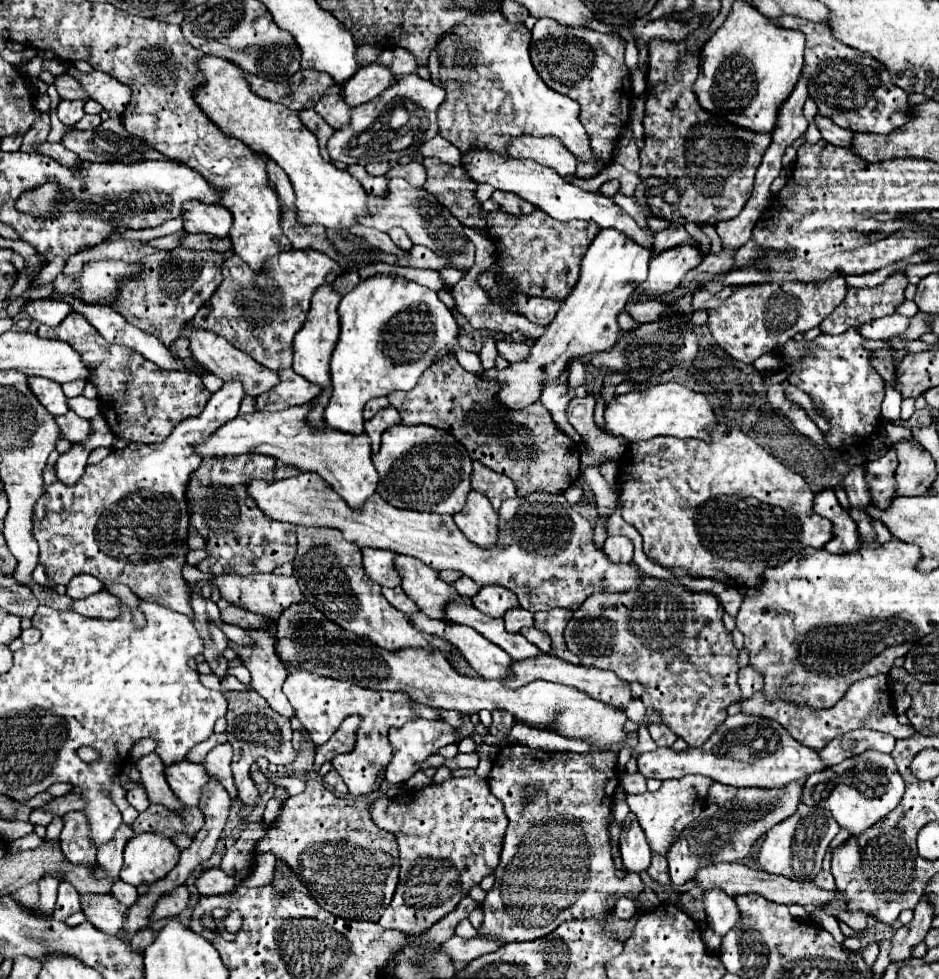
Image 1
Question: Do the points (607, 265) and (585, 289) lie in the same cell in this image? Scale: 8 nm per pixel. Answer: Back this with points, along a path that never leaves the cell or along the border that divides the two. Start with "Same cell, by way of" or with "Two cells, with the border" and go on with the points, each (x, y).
Same cell, by way of (597, 279)

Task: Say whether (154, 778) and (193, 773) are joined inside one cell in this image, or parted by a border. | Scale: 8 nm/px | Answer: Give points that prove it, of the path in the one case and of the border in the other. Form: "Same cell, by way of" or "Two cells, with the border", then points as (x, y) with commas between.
Two cells, with the border (165, 765), (164, 776), (174, 796), (185, 807)

